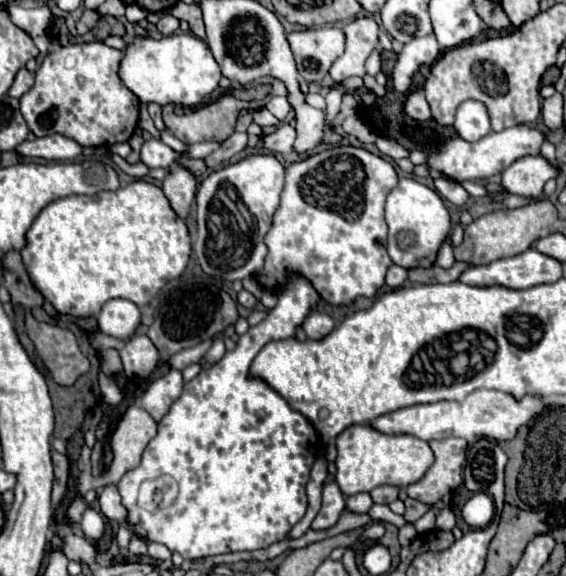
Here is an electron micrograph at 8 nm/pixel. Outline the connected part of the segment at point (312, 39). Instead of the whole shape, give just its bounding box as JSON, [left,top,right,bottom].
[287,27,345,83]

